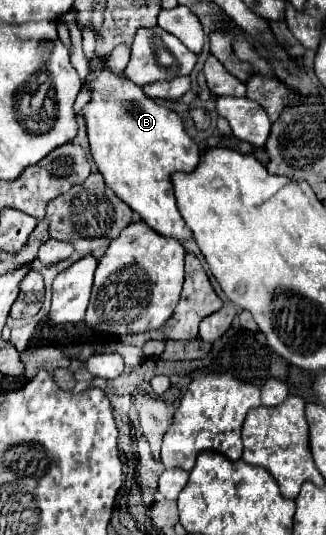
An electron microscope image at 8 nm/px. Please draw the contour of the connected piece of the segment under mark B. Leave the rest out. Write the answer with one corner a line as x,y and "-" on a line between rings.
94,54
88,64
90,74
94,74
88,84
92,96
82,108
82,118
86,122
92,160
104,176
106,186
112,188
114,194
138,212
158,234
176,240
192,238
176,208
170,174
196,168
200,158
196,142
186,134
184,124
174,110
148,98
138,84
126,78
124,72
116,74
110,70
108,56

